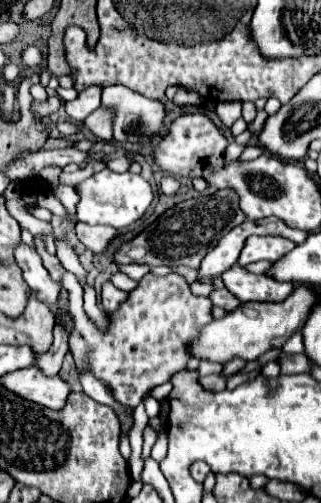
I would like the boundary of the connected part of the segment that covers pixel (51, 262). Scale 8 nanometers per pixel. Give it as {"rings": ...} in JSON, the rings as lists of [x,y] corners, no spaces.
{"rings":[[[35,236],[35,248],[37,248],[37,254],[41,256],[47,272],[53,276],[53,280],[57,280],[57,284],[61,284],[61,276],[65,274],[65,268],[59,264],[57,256],[53,256],[53,254],[47,252],[45,242],[43,242],[43,236]]]}

